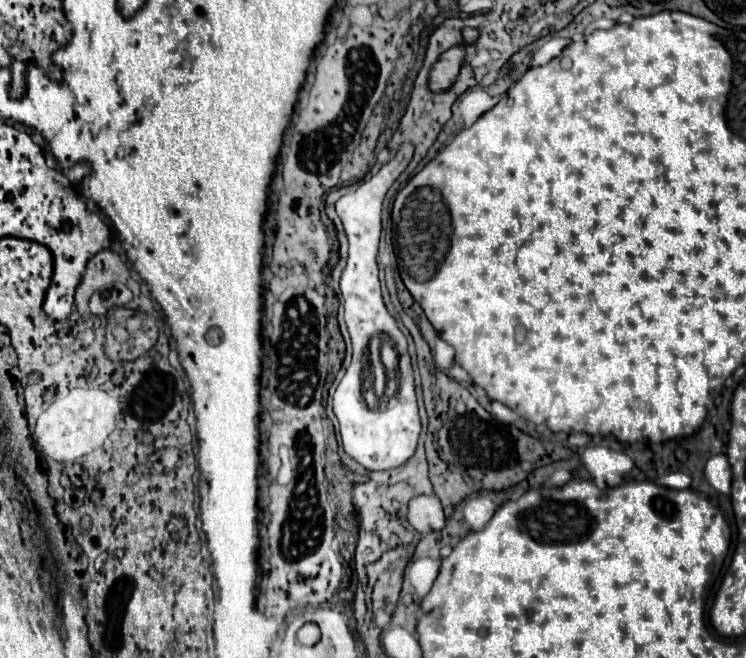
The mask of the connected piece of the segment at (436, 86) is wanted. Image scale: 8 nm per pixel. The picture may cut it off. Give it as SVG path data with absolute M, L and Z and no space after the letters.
M450 48L448 52L444 52L444 56L436 60L436 64L428 74L430 90L436 94L450 90L460 74L460 68L464 66L464 58L466 58L466 50L460 48Z

